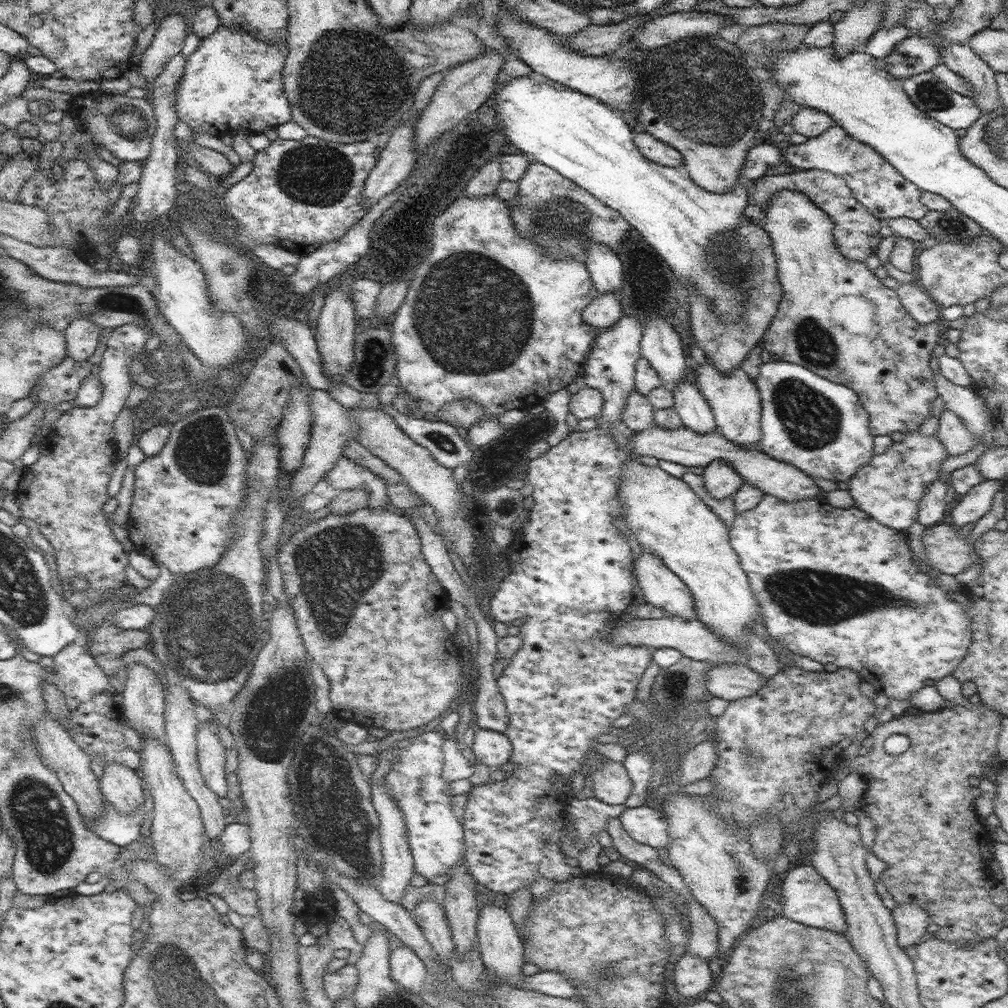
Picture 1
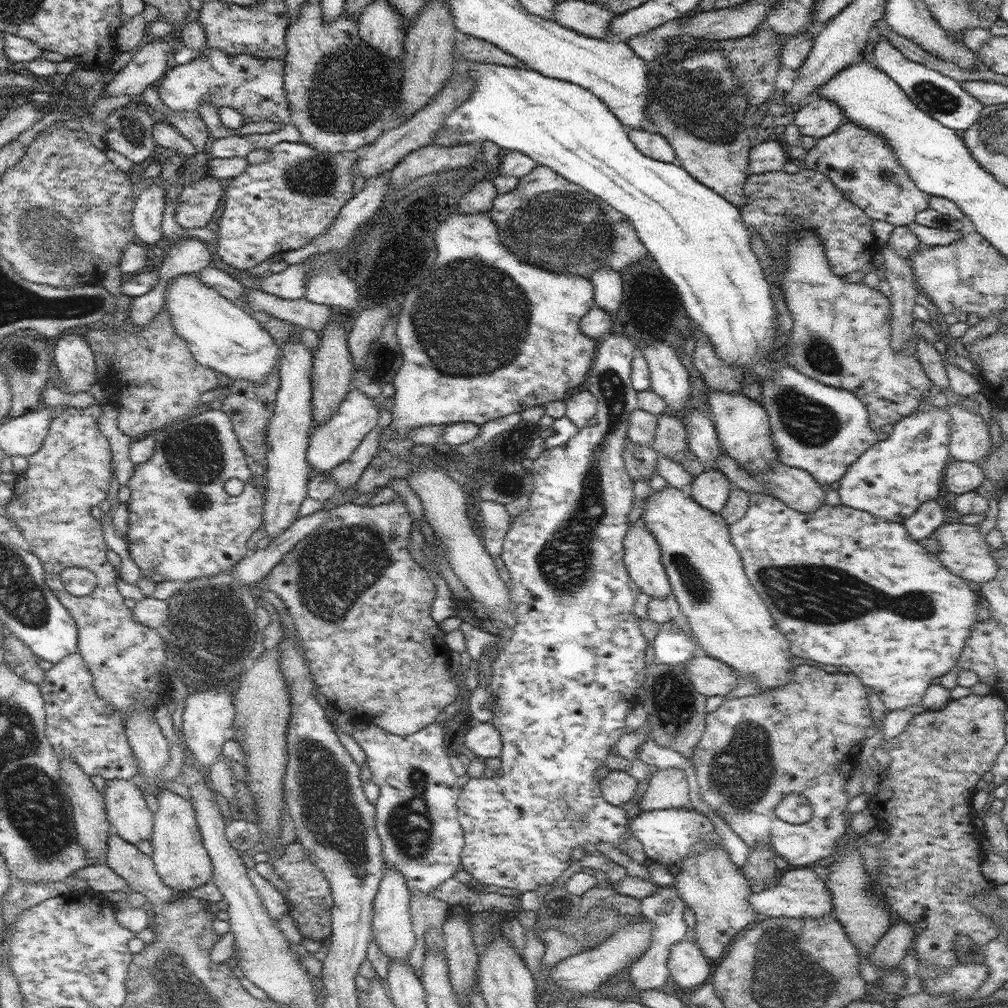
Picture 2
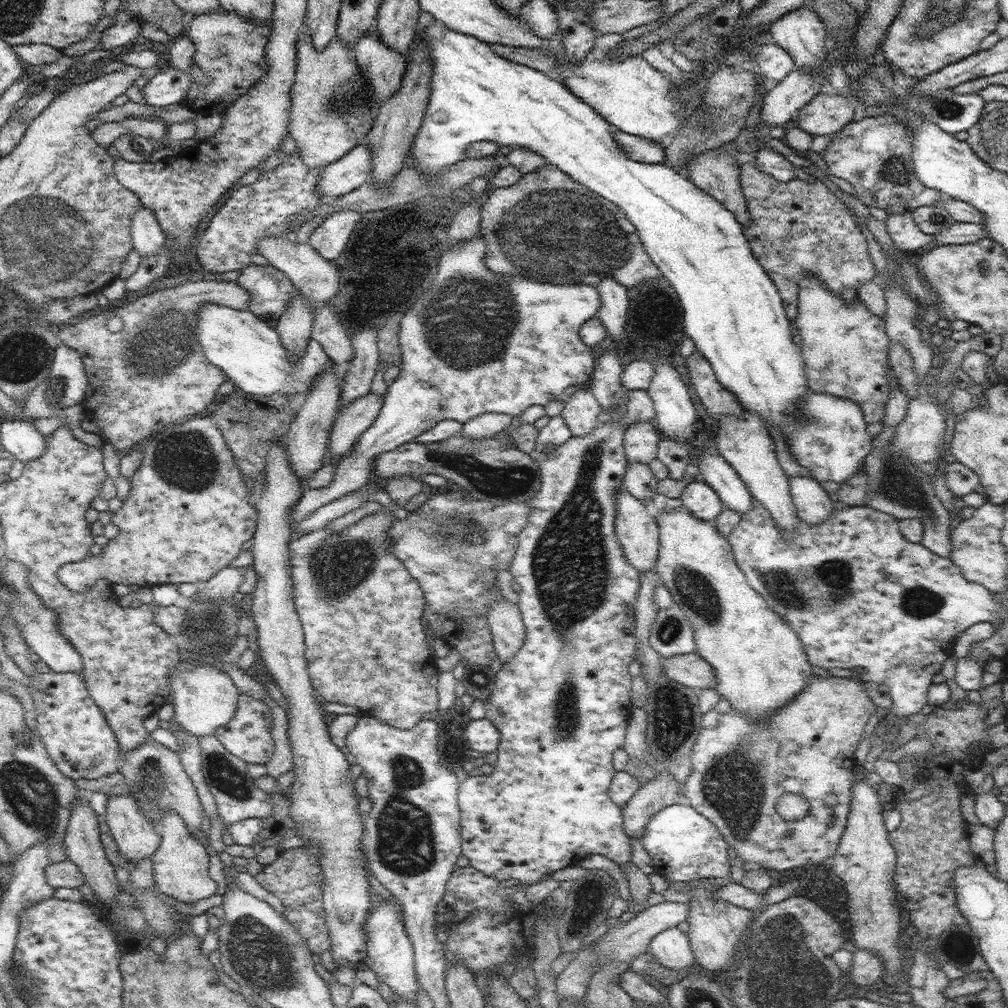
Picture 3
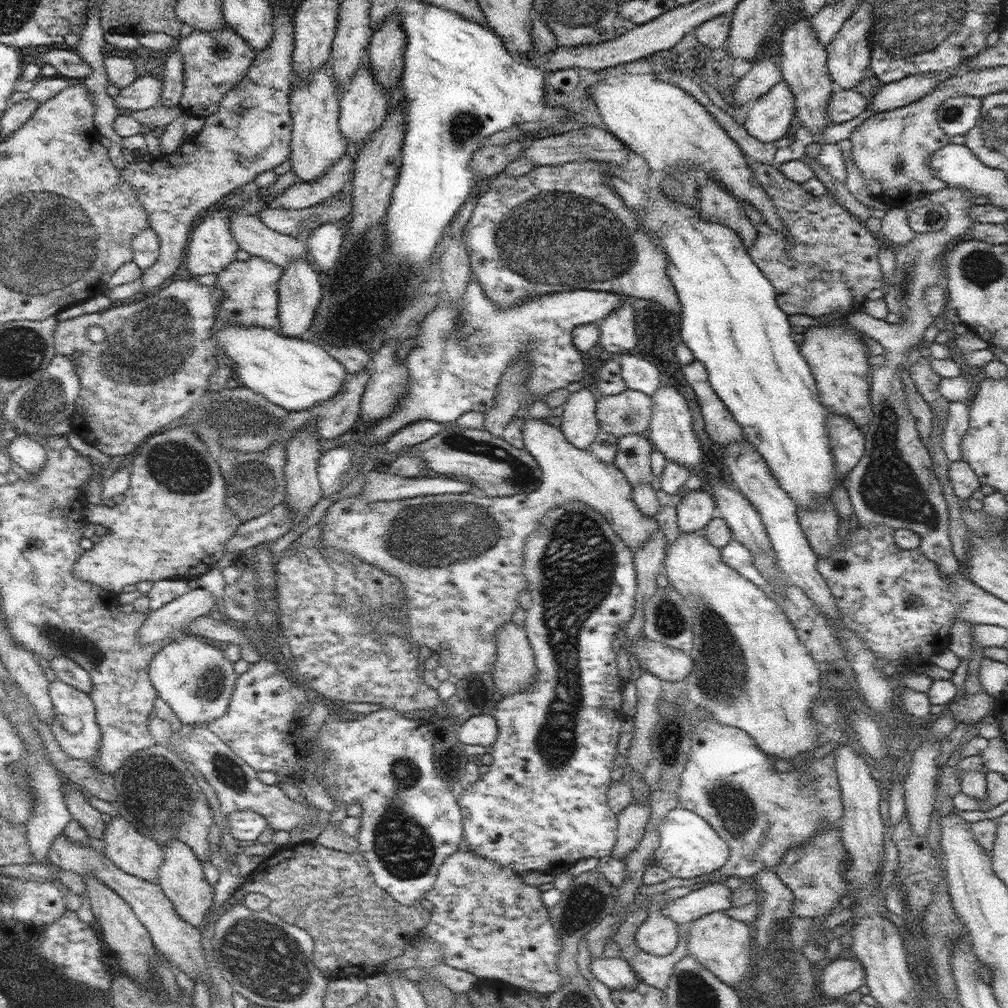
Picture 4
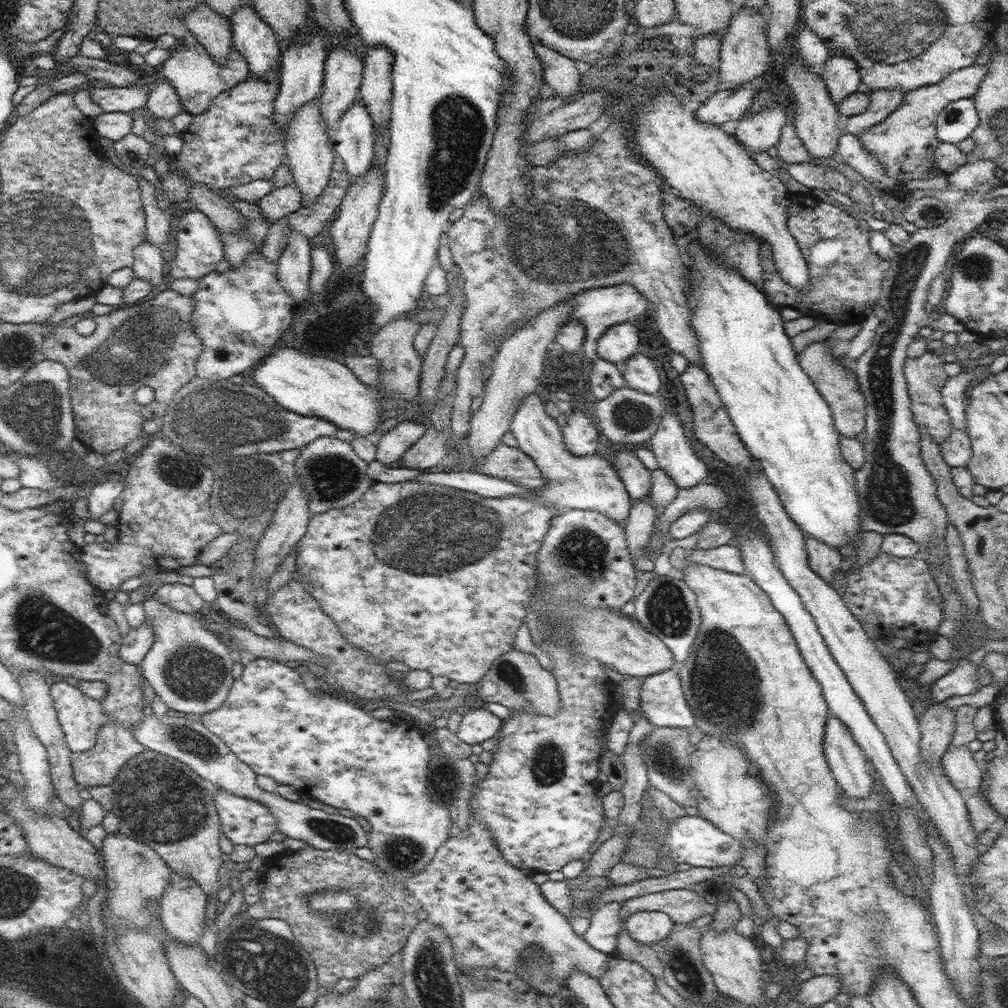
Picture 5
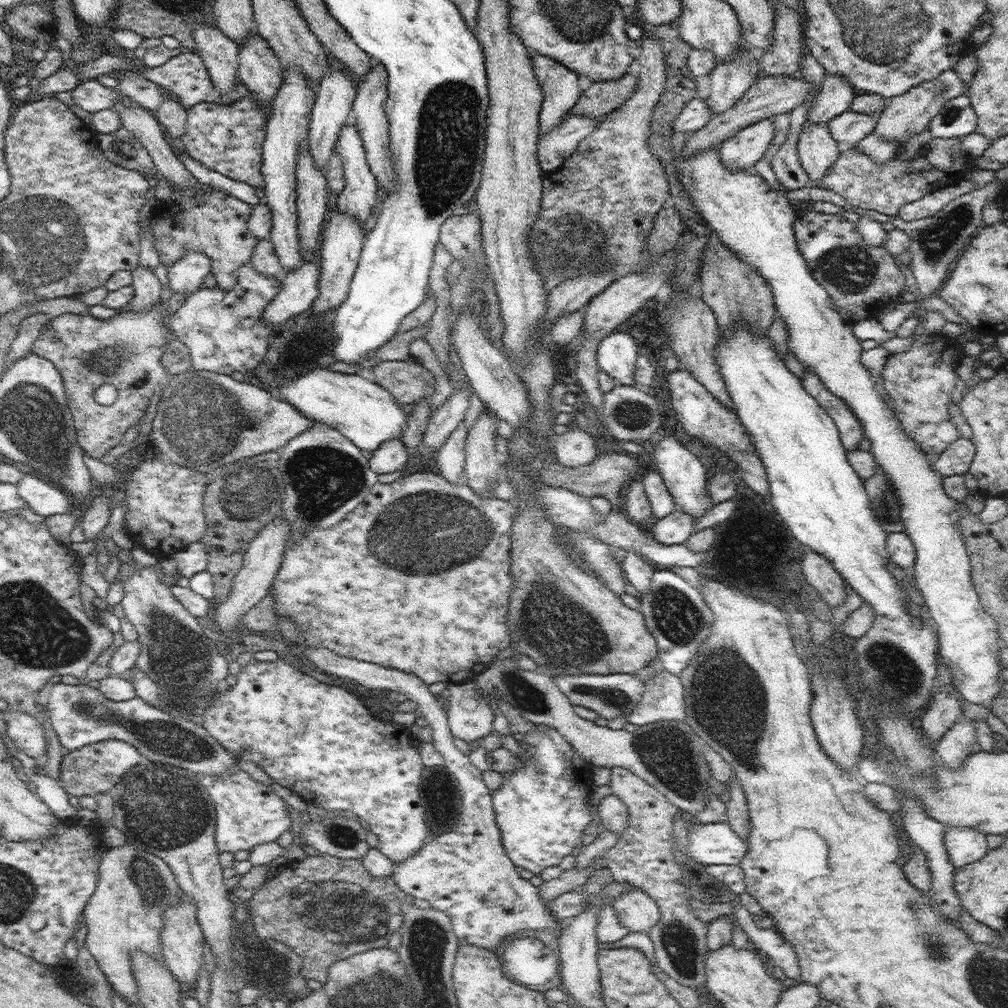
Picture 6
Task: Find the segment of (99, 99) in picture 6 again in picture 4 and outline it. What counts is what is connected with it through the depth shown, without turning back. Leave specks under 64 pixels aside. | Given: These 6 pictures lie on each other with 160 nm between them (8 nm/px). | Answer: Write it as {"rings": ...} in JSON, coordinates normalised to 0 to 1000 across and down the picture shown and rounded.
{"rings":[[[151,74],[136,76],[129,85],[120,88],[113,101],[119,109],[145,109],[160,101],[161,88],[162,81]]]}

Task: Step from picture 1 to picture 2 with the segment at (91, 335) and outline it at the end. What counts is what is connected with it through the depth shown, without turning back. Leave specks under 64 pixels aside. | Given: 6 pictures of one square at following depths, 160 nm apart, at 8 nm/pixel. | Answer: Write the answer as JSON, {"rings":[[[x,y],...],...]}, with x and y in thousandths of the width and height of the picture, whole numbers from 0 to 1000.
{"rings":[[[81,327],[68,328],[60,333],[52,350],[52,363],[56,363],[58,372],[66,381],[63,389],[75,391],[88,387],[96,375],[93,354]]]}

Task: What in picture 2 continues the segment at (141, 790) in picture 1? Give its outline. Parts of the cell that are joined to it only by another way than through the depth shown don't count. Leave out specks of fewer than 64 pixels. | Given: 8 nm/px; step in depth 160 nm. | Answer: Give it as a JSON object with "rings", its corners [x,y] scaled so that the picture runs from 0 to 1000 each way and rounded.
{"rings":[[[123,773],[106,774],[104,777],[105,782],[102,786],[102,791],[110,823],[132,838],[142,833],[149,833],[152,824],[153,807],[145,800],[145,795],[140,785],[141,779],[138,779],[134,774]]]}

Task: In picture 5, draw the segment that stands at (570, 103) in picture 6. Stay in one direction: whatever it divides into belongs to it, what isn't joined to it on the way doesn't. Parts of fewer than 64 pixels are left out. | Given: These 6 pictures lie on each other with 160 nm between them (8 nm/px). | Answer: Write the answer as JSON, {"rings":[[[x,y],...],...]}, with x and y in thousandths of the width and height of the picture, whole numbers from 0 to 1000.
{"rings":[[[531,42],[529,49],[537,60],[539,80],[549,87],[550,97],[556,96],[560,101],[564,101],[575,89],[577,74],[571,68],[569,61],[537,42]]]}

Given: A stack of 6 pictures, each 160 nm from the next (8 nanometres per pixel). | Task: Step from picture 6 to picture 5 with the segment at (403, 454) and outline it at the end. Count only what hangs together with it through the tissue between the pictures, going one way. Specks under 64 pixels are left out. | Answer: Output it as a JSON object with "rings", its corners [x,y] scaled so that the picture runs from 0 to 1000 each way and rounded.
{"rings":[[[400,418],[379,432],[373,447],[373,457],[382,461],[399,454],[402,449],[423,429],[424,419]]]}

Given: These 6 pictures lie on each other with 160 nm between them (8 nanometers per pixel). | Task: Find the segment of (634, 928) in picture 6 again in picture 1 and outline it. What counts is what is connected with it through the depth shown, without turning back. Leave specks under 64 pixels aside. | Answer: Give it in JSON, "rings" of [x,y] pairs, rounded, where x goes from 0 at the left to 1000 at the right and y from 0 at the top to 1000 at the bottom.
{"rings":[[[678,945],[670,959],[670,976],[679,988],[694,988],[707,980],[710,960],[698,950]]]}

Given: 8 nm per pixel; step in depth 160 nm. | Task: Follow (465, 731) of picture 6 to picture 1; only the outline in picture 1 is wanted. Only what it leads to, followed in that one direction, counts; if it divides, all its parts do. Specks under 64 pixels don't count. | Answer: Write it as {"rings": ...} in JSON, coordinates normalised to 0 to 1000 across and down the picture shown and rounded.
{"rings":[[[484,722],[472,723],[467,743],[472,755],[483,758],[487,763],[496,763],[508,749],[508,740],[501,727]]]}

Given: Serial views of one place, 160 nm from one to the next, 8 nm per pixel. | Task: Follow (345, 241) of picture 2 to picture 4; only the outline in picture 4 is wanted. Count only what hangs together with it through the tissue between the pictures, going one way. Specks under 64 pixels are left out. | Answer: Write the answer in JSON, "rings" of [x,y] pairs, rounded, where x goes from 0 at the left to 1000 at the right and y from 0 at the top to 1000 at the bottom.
{"rings":[[[337,220],[315,223],[306,235],[305,246],[308,259],[316,270],[332,265],[338,252],[341,228]]]}

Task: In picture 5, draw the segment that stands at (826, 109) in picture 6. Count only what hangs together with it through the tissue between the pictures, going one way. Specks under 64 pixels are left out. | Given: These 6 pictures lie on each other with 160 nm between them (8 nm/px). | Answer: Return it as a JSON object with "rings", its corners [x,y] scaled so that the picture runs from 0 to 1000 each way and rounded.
{"rings":[[[829,51],[819,59],[814,76],[817,78],[826,102],[830,105],[839,95],[849,91],[855,81],[851,71],[852,61],[851,57],[844,57],[835,51]]]}

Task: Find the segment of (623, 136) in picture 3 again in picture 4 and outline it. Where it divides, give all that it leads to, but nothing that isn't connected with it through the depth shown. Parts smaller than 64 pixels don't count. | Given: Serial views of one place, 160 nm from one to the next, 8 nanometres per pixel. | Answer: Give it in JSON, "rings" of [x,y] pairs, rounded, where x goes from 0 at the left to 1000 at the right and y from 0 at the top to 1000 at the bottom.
{"rings":[[[566,125],[554,134],[547,134],[538,138],[531,137],[526,143],[520,145],[520,157],[528,160],[532,166],[542,165],[548,167],[576,159],[620,164],[623,161],[623,146],[603,129],[593,129],[589,125]]]}

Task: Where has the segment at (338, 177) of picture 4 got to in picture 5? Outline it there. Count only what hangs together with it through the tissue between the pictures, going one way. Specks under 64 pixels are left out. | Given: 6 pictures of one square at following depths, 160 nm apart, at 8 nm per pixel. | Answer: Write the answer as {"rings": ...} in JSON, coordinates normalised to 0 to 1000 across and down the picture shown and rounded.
{"rings":[[[288,182],[281,187],[273,187],[255,200],[263,217],[269,220],[285,215],[292,209],[299,207],[300,192],[293,182]]]}

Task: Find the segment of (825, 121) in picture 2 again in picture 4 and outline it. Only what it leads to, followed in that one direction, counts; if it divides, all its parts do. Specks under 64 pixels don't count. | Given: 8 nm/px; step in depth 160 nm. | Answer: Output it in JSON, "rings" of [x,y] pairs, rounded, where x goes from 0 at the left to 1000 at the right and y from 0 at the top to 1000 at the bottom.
{"rings":[[[828,87],[820,105],[823,122],[837,123],[857,111],[862,104],[861,98],[848,88]]]}

